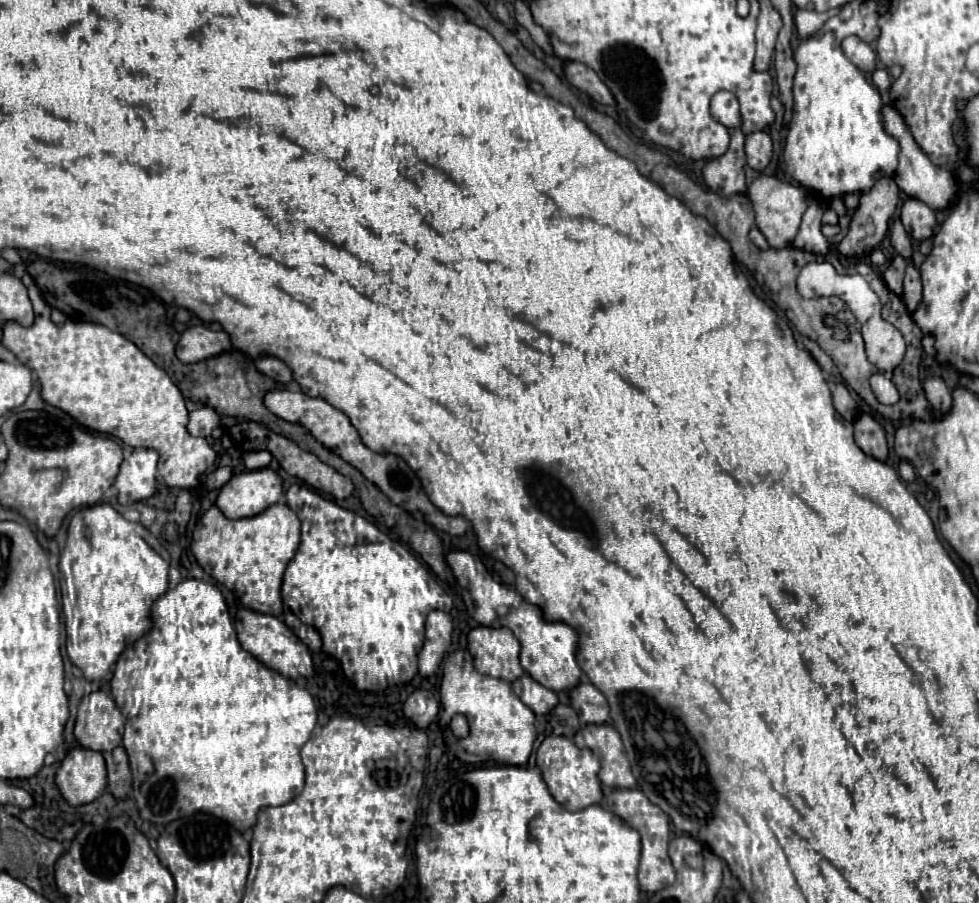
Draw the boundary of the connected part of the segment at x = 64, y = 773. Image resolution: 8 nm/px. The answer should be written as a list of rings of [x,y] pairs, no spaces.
[[[76,747],[56,771],[56,785],[72,805],[86,805],[106,791],[106,763],[98,751]]]

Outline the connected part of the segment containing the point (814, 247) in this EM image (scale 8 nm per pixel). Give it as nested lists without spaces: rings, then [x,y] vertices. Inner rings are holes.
[[[810,203],[810,207],[804,213],[800,231],[794,239],[794,247],[810,253],[820,253],[826,255],[830,251],[830,241],[822,235],[822,215],[824,215],[824,205],[822,203]]]

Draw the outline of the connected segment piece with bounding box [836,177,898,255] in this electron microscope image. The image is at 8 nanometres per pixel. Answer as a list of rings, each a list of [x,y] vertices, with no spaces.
[[[886,177],[878,179],[868,193],[860,195],[860,207],[856,209],[854,219],[850,223],[850,229],[848,229],[846,237],[838,243],[836,251],[840,255],[866,255],[866,253],[870,253],[884,239],[884,235],[890,227],[890,221],[894,217],[896,205],[898,205],[898,187],[894,183],[894,179],[886,179]]]

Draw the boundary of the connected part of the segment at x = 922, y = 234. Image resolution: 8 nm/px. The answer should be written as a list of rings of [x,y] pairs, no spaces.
[[[906,199],[900,209],[900,219],[902,219],[908,235],[916,241],[930,239],[934,233],[934,227],[936,227],[934,211],[920,199]]]

